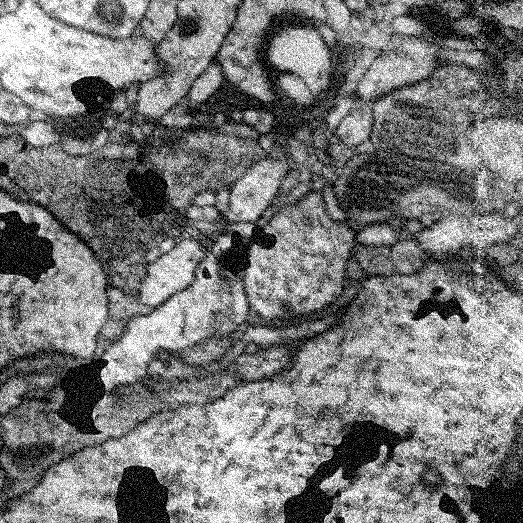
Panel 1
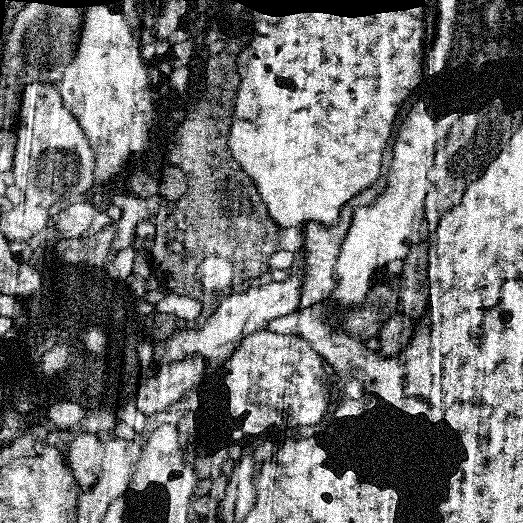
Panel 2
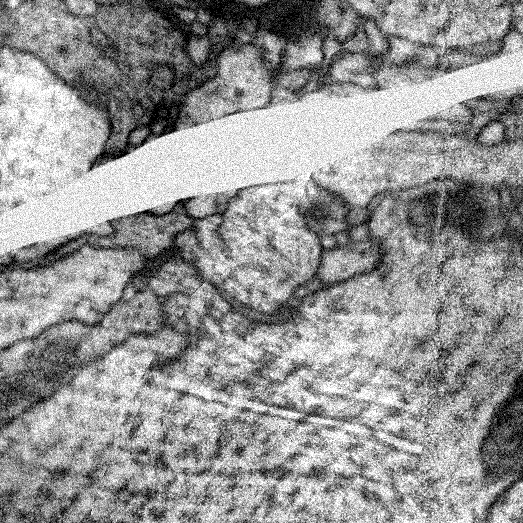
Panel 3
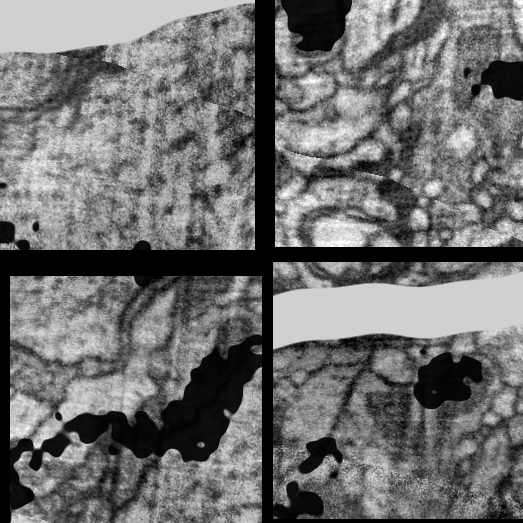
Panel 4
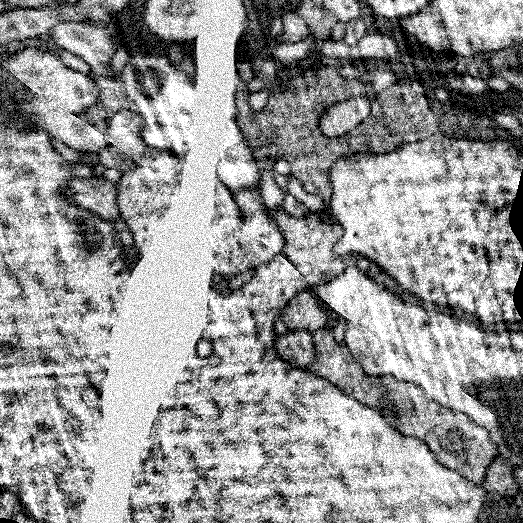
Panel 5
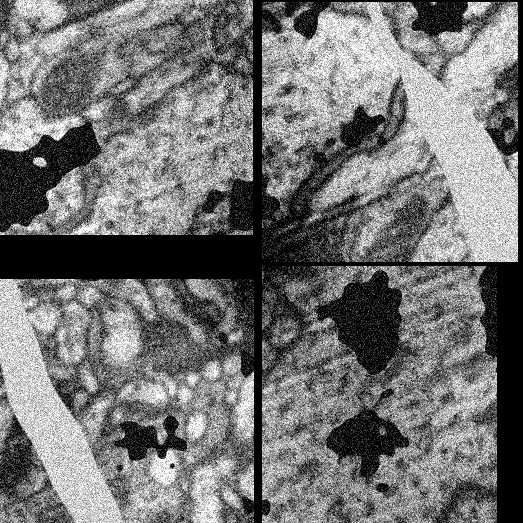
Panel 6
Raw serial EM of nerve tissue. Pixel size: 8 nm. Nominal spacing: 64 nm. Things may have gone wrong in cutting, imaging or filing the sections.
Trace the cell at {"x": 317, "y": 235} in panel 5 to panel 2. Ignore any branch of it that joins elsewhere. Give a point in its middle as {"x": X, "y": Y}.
{"x": 322, "y": 250}

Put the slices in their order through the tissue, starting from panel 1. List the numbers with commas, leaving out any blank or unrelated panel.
1, 4, 6, 2, 3, 5

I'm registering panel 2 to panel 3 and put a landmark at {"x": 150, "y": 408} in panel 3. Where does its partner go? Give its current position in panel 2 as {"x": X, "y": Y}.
{"x": 447, "y": 277}

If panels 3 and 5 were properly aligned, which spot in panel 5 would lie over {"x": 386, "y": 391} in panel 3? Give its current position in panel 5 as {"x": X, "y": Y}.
{"x": 11, "y": 326}

